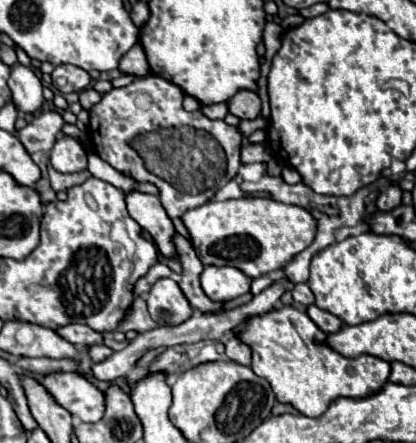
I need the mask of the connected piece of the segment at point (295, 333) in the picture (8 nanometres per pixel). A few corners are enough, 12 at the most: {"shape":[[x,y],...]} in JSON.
{"shape":[[292,305],[248,319],[240,339],[280,403],[320,417],[368,397],[388,361],[342,357]]}

